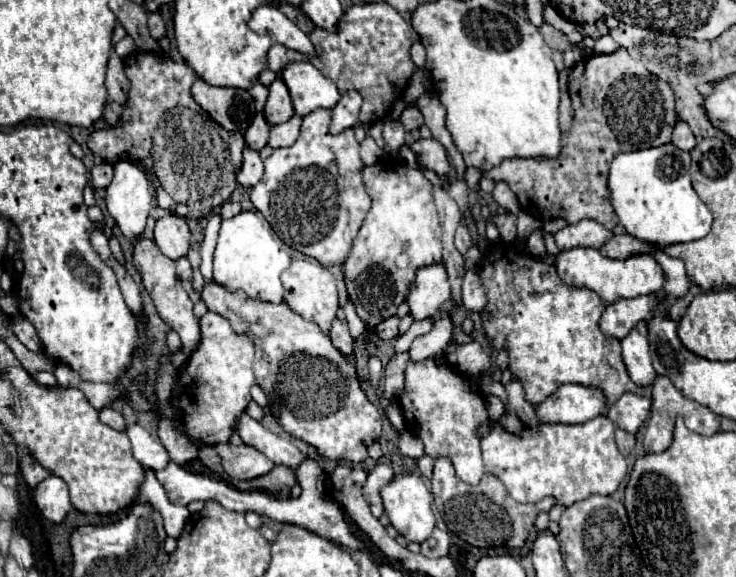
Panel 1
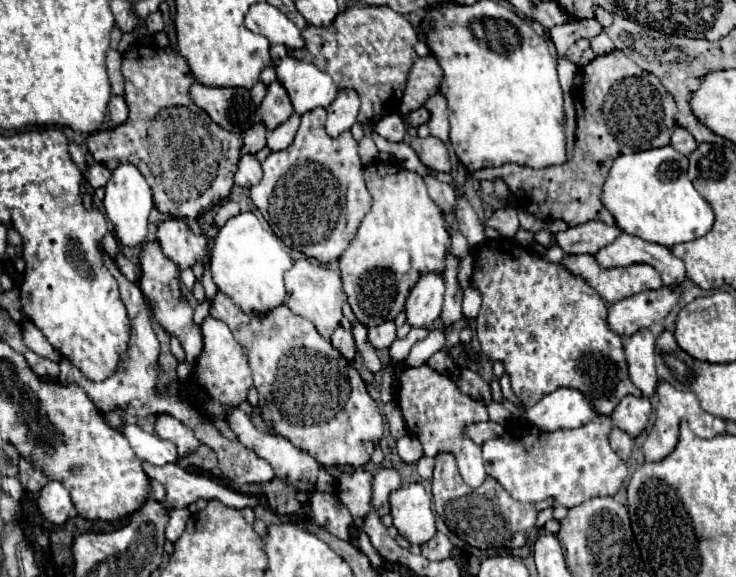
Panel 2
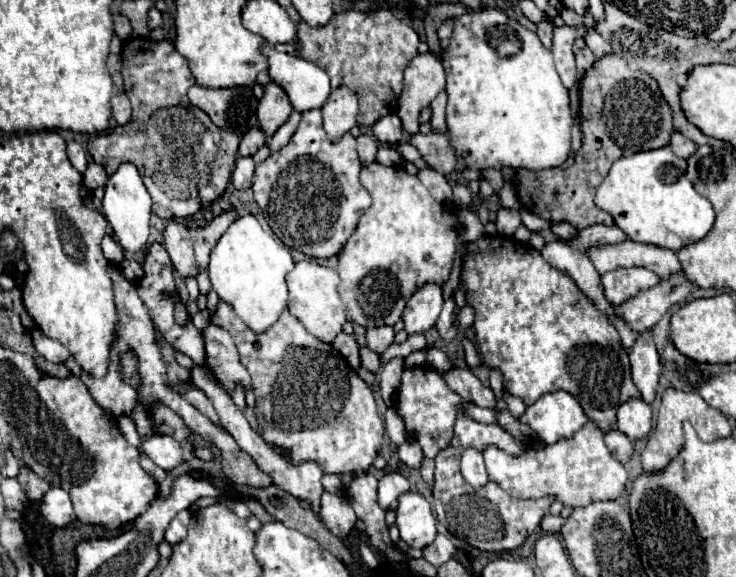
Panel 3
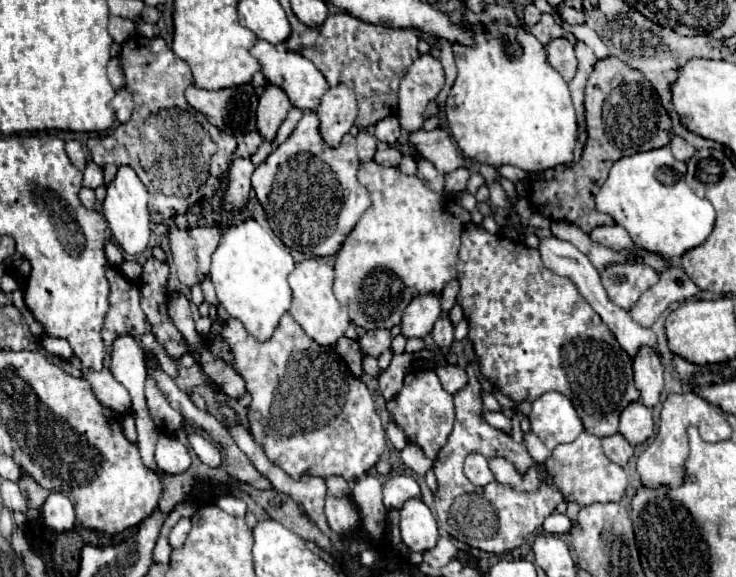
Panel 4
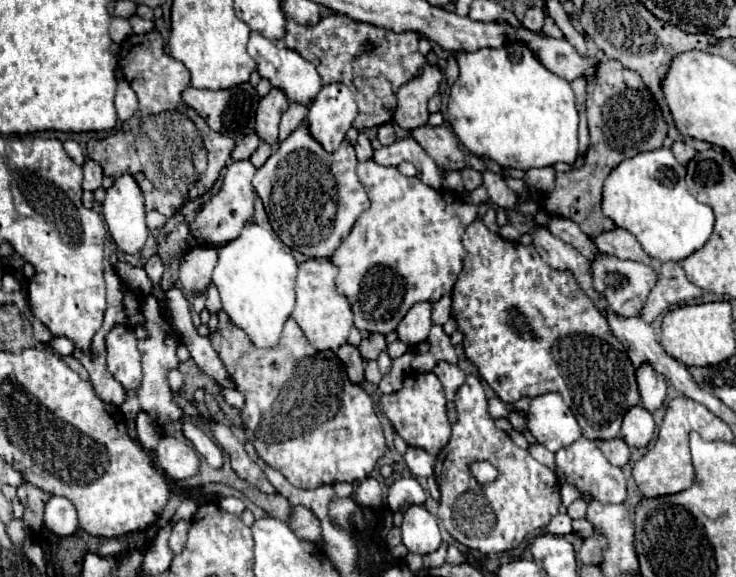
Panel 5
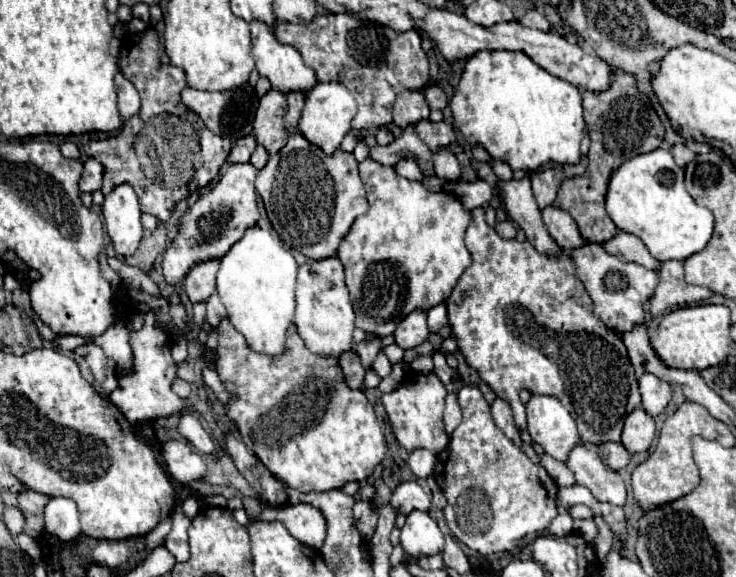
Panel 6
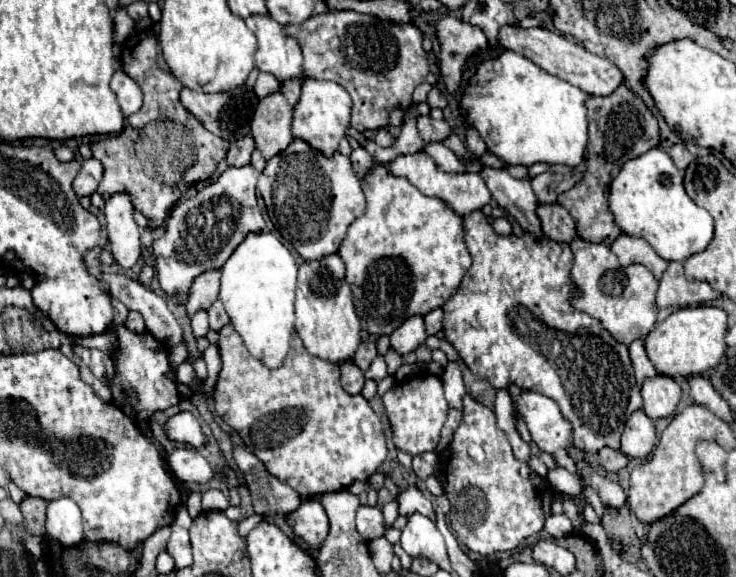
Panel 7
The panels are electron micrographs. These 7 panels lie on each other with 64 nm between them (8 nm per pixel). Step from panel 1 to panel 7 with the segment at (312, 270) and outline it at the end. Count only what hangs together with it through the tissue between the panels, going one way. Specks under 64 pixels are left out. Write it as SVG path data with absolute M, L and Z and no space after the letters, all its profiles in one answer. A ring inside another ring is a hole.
M338 254L326 256L316 262L304 262L298 268L298 288L296 288L296 332L310 354L344 362L354 356L360 344L360 320L354 312L352 292L344 280L344 262Z

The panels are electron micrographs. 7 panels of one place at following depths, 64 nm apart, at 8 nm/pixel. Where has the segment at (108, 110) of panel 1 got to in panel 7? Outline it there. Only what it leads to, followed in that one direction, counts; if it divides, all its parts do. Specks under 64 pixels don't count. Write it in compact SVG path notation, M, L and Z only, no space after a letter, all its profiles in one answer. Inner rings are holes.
M116 70L112 76L112 90L118 98L118 104L122 108L122 114L128 118L130 114L138 112L142 106L142 92L140 86L122 70Z

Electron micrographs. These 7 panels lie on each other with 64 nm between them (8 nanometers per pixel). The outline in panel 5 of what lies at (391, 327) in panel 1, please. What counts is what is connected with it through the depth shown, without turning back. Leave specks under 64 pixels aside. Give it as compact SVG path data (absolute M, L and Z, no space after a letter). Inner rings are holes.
M378 332L370 334L368 338L364 338L358 344L358 350L360 350L360 354L362 354L364 360L376 360L378 354L382 350L386 350L386 338L384 338L384 334L378 334Z

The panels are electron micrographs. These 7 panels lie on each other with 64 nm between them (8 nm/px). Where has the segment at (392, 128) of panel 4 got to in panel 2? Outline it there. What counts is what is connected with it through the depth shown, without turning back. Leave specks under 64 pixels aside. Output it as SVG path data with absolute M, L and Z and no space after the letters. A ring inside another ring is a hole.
M388 114L382 120L378 120L378 124L374 126L374 130L384 136L390 142L402 142L404 134L406 134L406 126L400 118L400 114Z

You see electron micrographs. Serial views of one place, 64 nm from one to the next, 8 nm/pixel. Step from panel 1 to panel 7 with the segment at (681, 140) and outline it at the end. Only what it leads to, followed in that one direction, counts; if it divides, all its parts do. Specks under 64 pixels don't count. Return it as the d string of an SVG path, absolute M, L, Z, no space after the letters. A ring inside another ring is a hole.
M676 144L676 146L672 146L668 154L672 156L674 164L676 164L680 170L686 170L686 166L694 160L694 156L686 150L686 146L684 146L684 144Z

